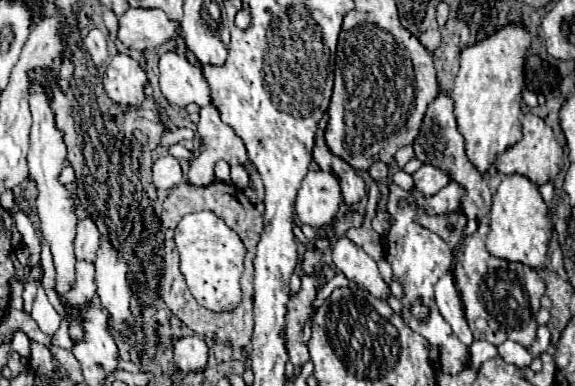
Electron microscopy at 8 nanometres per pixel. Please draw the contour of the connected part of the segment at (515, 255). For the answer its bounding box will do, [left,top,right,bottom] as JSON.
[487,174,553,268]

